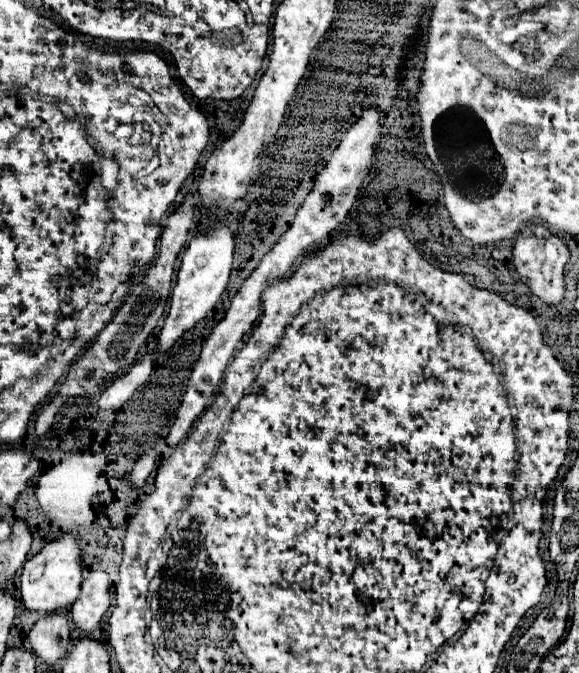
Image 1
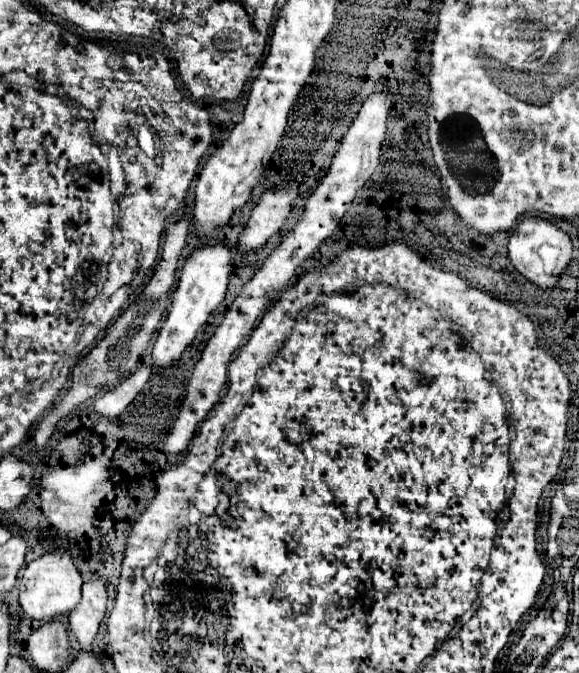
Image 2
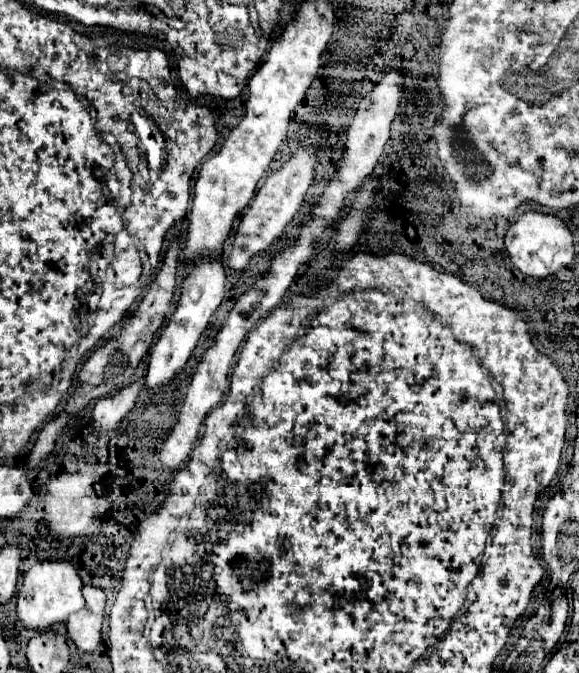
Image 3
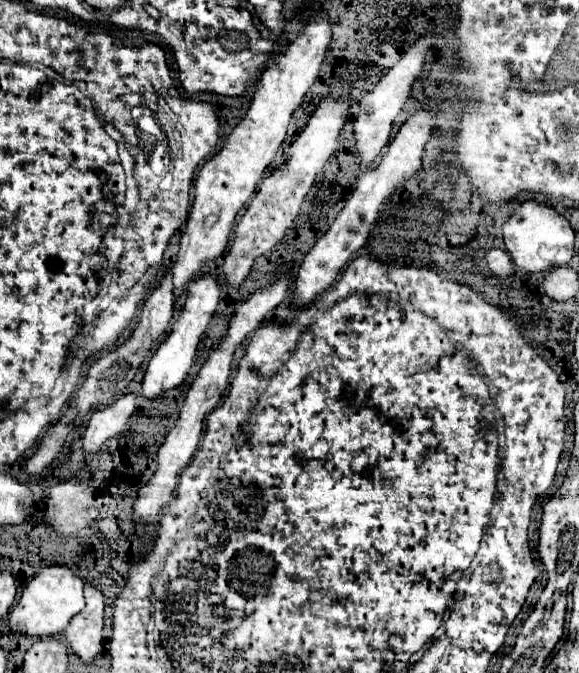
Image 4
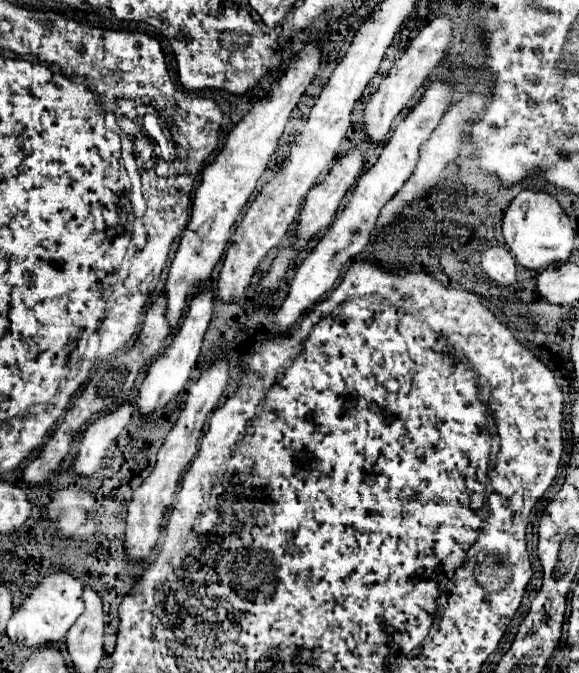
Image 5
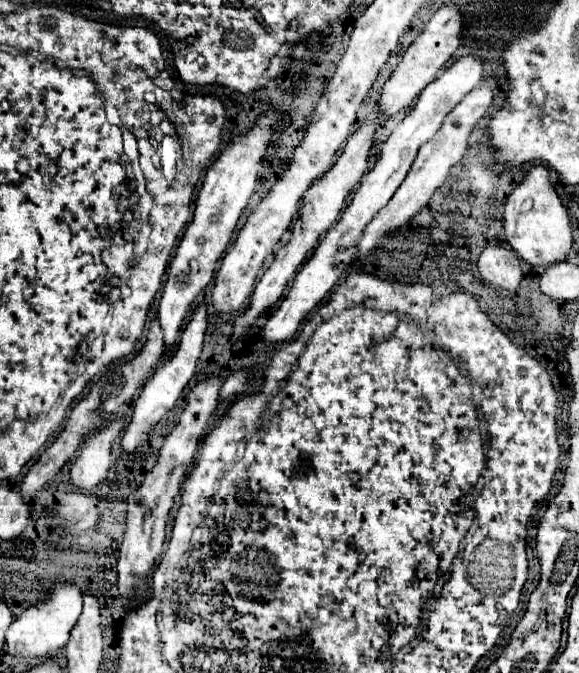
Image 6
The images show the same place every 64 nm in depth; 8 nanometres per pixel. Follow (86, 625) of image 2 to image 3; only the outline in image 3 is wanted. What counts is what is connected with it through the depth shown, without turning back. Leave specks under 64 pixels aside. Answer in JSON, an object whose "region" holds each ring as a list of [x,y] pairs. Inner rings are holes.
{"region":[[[84,586],[84,598],[86,606],[68,618],[66,630],[78,650],[94,652],[94,648],[100,644],[106,594],[98,586]]]}

